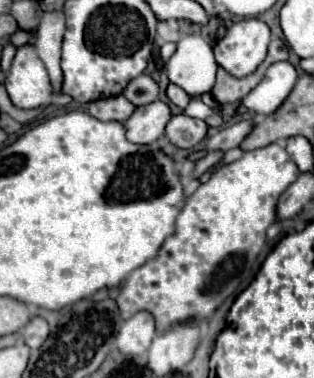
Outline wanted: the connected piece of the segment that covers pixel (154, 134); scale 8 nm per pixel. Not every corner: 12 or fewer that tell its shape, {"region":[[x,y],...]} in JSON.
{"region":[[168,104],[138,106],[124,122],[134,144],[156,142],[170,120]]}

